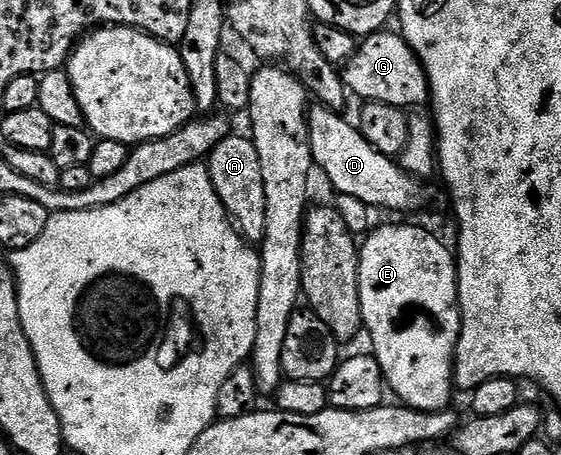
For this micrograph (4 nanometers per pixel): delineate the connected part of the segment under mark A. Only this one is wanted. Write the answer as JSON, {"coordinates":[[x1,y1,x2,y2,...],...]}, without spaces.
{"coordinates":[[237,132,230,133,207,155,207,169,219,200,229,213,230,222,246,242,261,243,267,228,267,196,263,193,263,167,259,164,259,152,252,137,240,138]]}

